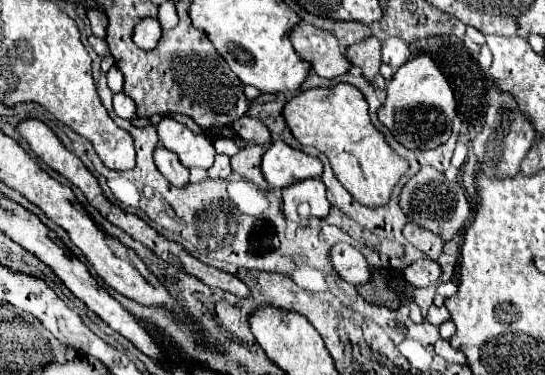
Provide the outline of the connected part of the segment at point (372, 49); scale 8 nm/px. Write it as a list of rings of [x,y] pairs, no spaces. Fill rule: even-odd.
[[[373,37],[359,41],[357,45],[351,45],[347,49],[347,59],[353,67],[359,67],[363,77],[375,87],[375,89],[385,89],[385,79],[379,73],[381,65],[381,43]]]

